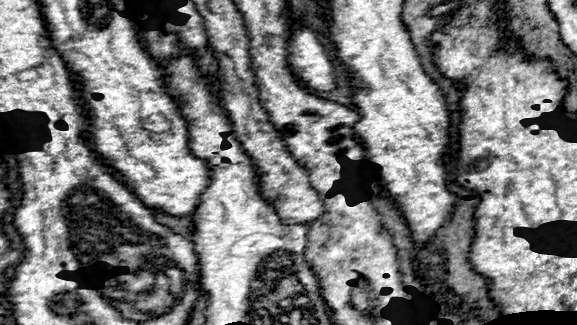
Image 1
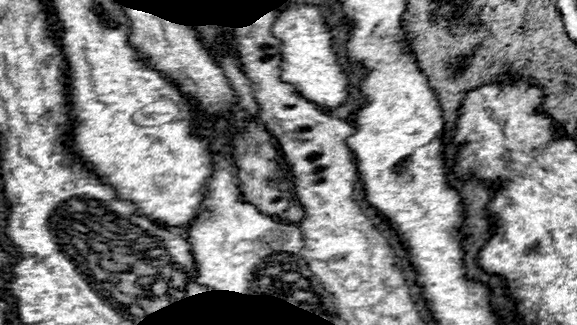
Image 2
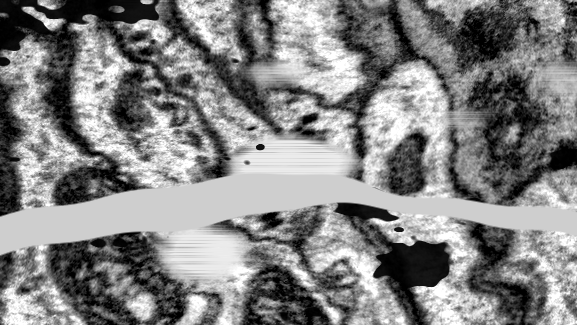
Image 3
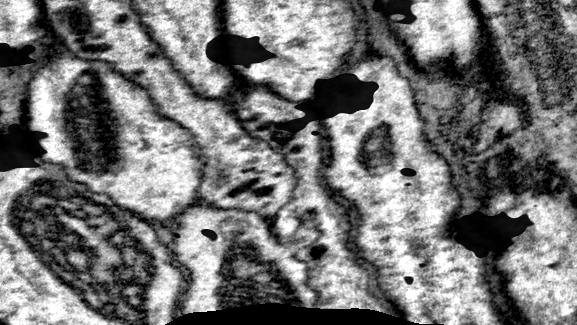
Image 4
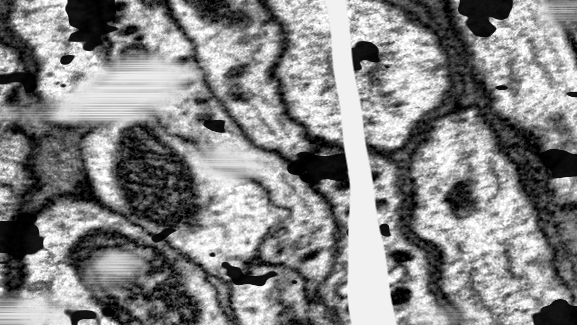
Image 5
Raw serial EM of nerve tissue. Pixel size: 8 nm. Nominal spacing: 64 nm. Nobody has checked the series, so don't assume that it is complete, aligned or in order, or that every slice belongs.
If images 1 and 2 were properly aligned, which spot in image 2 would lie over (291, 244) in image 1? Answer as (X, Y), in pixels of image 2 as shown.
(289, 244)

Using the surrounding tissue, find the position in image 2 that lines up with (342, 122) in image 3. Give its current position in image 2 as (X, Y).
(335, 141)

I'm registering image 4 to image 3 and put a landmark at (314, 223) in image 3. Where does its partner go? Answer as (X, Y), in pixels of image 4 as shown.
(288, 183)

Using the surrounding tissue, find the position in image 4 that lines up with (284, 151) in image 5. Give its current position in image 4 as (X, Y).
(223, 107)

